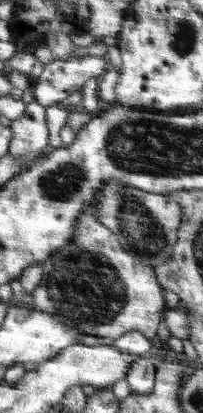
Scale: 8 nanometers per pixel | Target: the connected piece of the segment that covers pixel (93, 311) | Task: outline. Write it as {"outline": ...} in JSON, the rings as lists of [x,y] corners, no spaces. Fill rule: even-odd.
{"outline":[[[84,211],[78,219],[75,227],[76,241],[65,245],[41,265],[42,281],[33,292],[35,309],[50,313],[62,323],[74,325],[76,329],[88,335],[112,337],[115,340],[128,331],[140,331],[144,337],[152,340],[157,335],[156,329],[160,321],[163,321],[167,309],[164,289],[158,284],[154,268],[141,265],[130,253],[126,239],[114,235],[110,229],[97,221],[92,212]]]}

